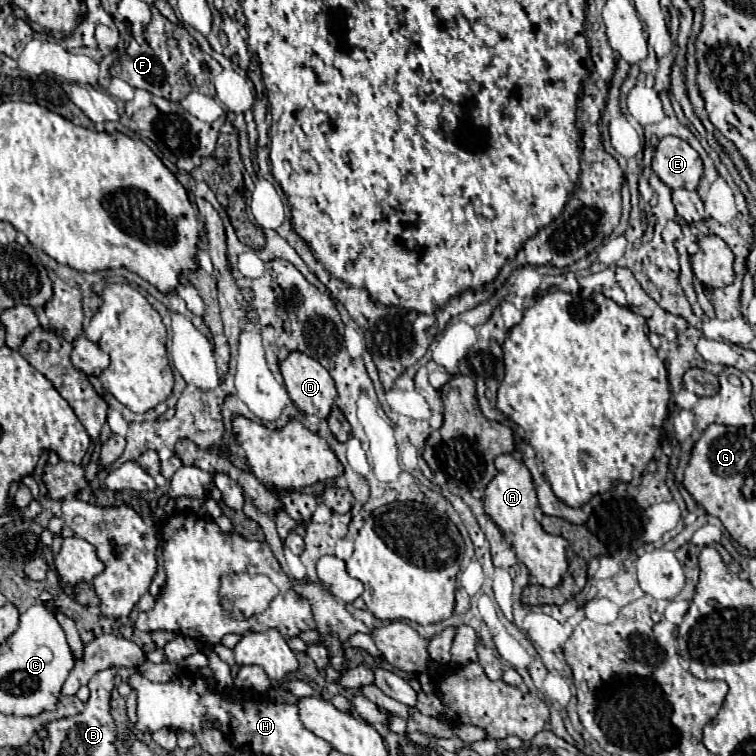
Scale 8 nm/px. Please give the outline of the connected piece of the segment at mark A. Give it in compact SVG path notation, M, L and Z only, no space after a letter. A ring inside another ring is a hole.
M498 455L494 463L498 475L484 489L484 511L504 533L506 541L512 543L516 557L528 567L530 575L536 577L536 581L544 587L556 587L568 569L566 539L546 533L536 521L534 509L538 507L538 499L532 485L532 475L526 465L522 461L516 461L512 455Z

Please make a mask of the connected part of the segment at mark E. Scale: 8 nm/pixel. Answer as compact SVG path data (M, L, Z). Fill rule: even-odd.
M668 135L656 145L652 171L670 189L684 187L694 191L702 177L702 159L686 141Z

